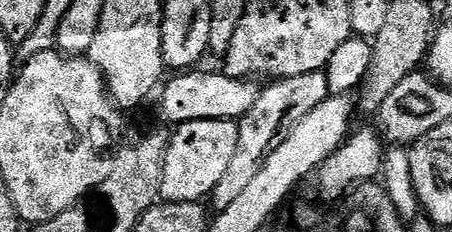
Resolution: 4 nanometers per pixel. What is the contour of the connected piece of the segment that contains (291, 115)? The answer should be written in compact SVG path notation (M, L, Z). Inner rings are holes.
M323 71L275 79L268 85L271 86L260 92L257 103L253 103L253 107L249 107L249 111L238 122L237 149L221 183L217 183L210 195L209 205L212 210L218 211L232 205L256 177L257 171L261 171L264 159L274 149L281 147L281 143L285 143L285 135L289 135L289 131L293 131L293 127L297 127L297 123L301 123L301 119L305 119L305 115L309 115L309 111L313 111L313 107L317 107L317 103L324 101L331 93L326 72Z

